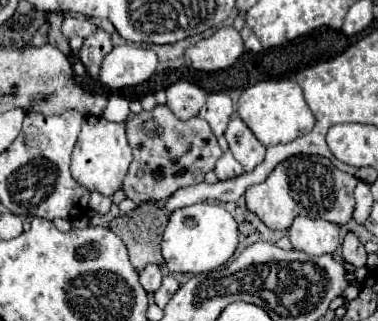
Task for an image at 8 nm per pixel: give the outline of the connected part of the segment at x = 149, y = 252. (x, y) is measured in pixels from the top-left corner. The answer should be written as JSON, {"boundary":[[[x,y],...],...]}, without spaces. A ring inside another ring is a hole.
{"boundary":[[[155,202],[141,204],[135,212],[129,216],[113,218],[109,224],[109,230],[117,234],[127,250],[129,260],[137,270],[143,270],[147,264],[163,264],[161,256],[161,234],[165,230],[167,214],[163,212],[163,206]]]}

